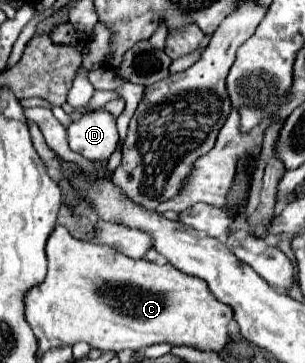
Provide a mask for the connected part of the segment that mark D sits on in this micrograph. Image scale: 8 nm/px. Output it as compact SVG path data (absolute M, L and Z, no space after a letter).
M106 109L84 113L68 127L68 143L72 151L92 161L108 159L118 145L116 119Z

